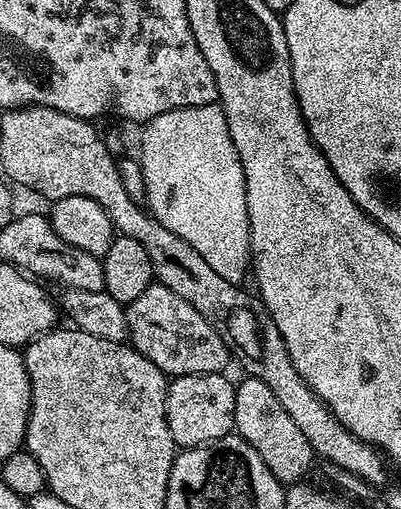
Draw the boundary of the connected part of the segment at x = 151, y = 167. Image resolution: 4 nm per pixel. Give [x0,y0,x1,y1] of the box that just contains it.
[142,103,252,285]

